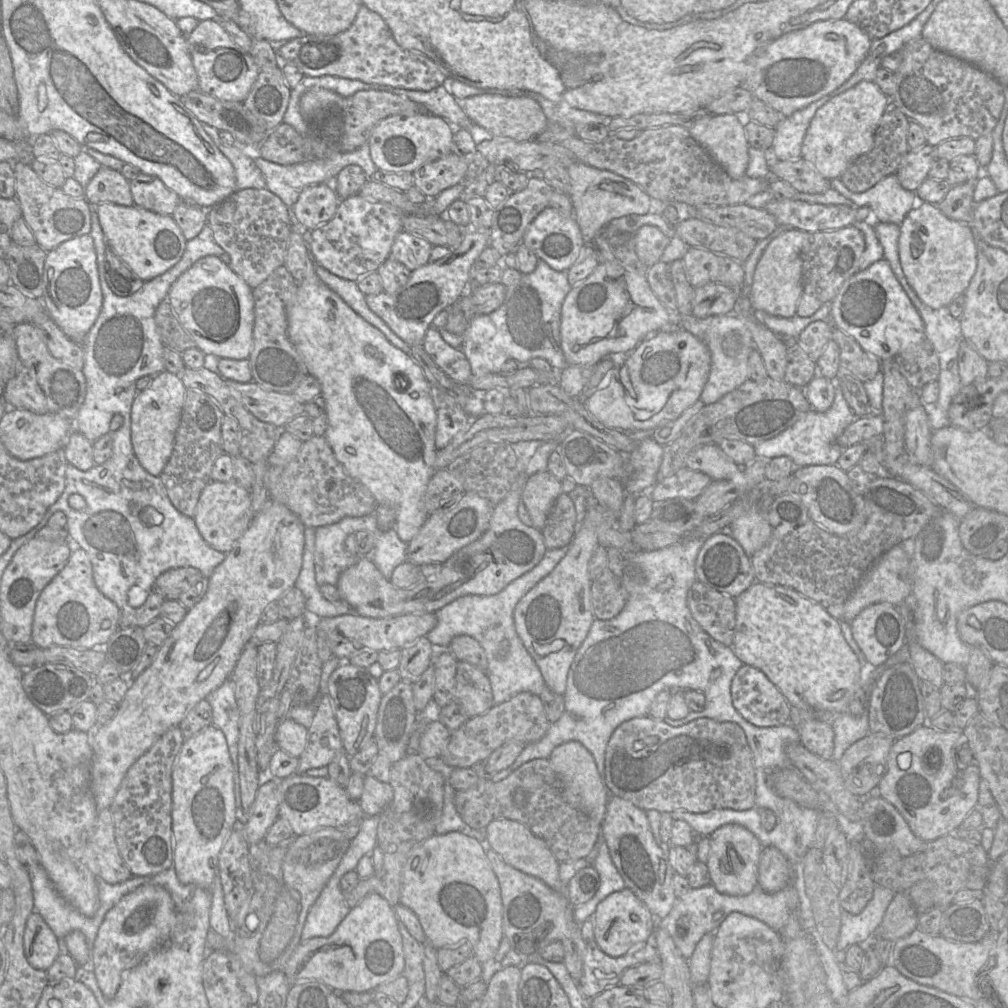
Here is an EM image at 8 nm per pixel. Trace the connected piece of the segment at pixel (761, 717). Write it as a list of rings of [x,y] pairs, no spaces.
[[[743,664],[731,683],[734,708],[758,727],[789,724],[791,705],[781,691],[759,669]]]

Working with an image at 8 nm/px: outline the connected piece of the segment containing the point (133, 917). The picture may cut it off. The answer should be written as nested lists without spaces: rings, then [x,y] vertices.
[[[158,885],[139,886],[105,914],[91,948],[93,972],[105,998],[115,996],[123,971],[136,967],[151,951],[168,941],[175,924],[173,900],[169,892]]]

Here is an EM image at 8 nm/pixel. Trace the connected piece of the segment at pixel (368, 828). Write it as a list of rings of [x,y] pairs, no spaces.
[[[379,815],[365,816],[362,819],[357,836],[350,841],[347,852],[336,868],[338,871],[330,882],[331,887],[337,886],[337,882],[340,883],[340,879],[345,873],[355,870],[361,857],[371,855],[373,849],[377,846],[378,823]]]

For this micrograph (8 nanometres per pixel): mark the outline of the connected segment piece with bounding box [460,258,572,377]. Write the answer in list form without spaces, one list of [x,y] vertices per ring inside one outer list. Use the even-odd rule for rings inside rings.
[[[538,258],[533,272],[522,275],[516,285],[507,287],[500,308],[475,316],[461,335],[460,349],[470,363],[472,375],[481,377],[503,372],[501,366],[508,359],[526,363],[533,358],[543,358],[557,371],[567,367],[561,348],[560,325],[562,305],[571,288],[568,271],[553,270]]]

